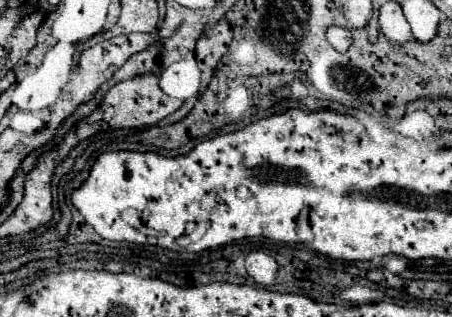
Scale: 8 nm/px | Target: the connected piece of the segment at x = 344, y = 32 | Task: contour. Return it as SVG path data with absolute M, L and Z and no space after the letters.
M331 26L329 30L327 30L327 40L329 40L329 44L335 48L335 50L339 50L339 52L345 52L347 48L349 48L349 44L351 44L351 30L349 28L343 28L343 26Z

